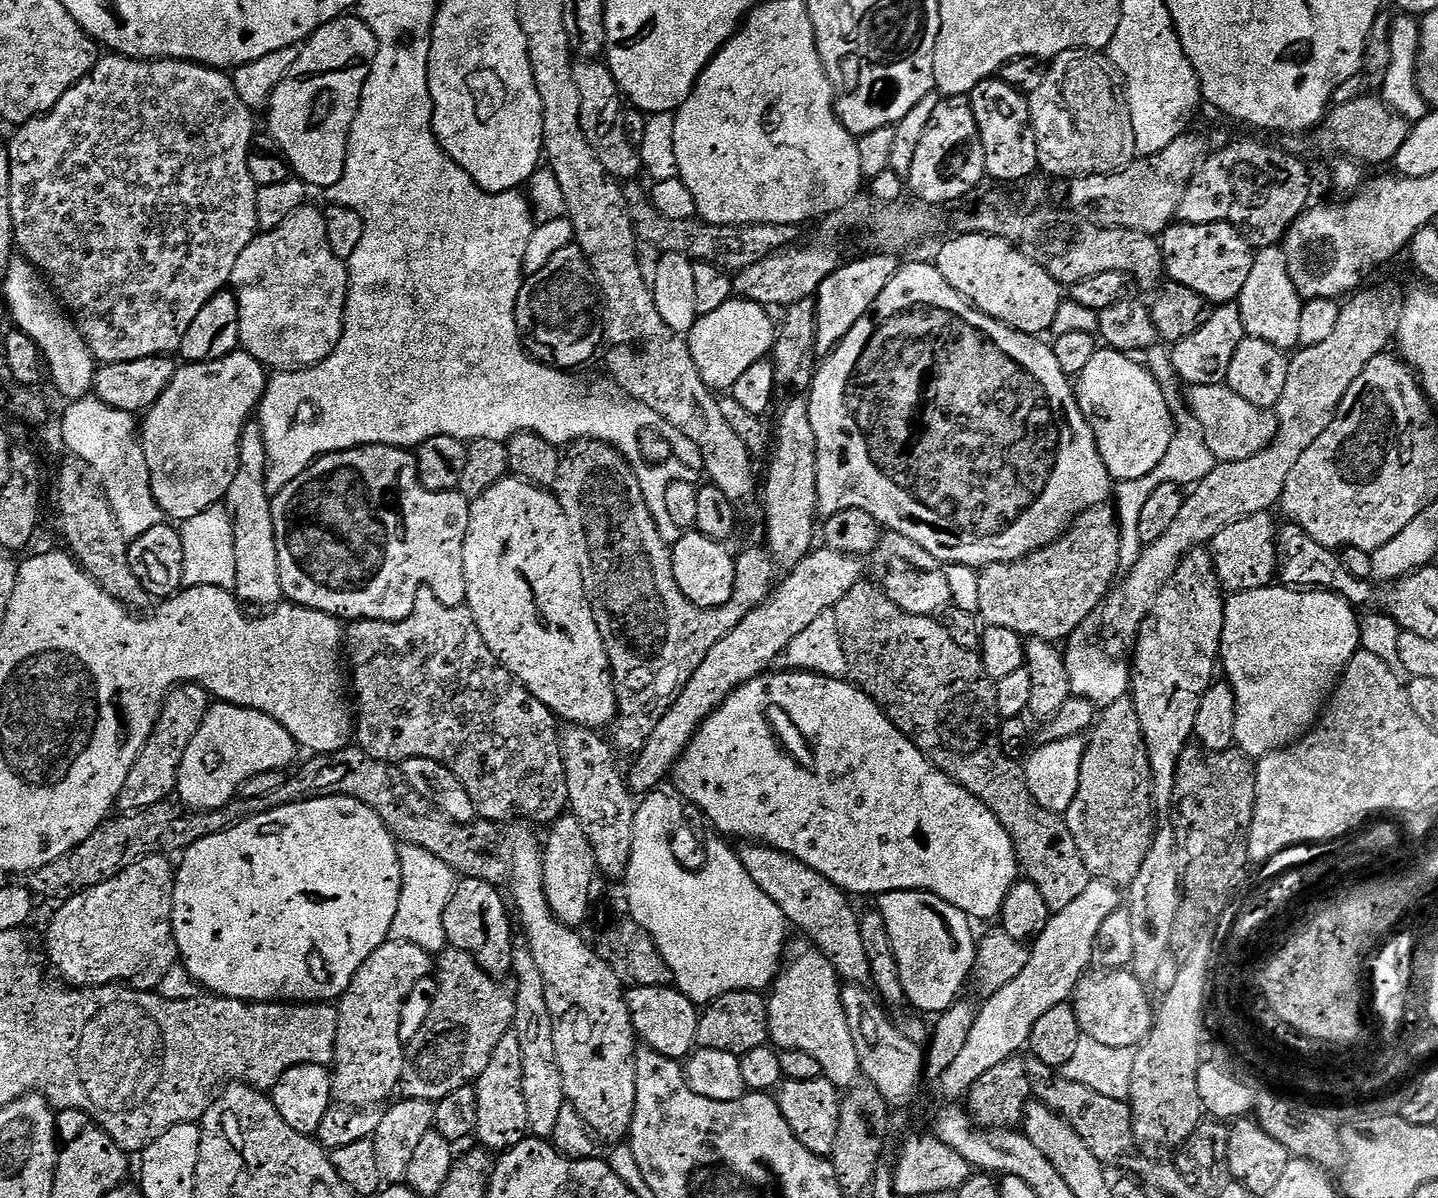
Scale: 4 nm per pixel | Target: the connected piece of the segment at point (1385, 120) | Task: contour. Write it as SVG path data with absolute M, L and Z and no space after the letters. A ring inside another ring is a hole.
M1365 94L1357 100L1335 105L1311 133L1312 140L1324 152L1337 152L1340 158L1347 158L1361 165L1388 164L1408 144L1410 122L1385 104L1379 95Z

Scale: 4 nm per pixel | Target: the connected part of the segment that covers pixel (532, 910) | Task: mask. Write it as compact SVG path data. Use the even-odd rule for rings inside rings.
M520 828L512 836L508 848L512 851L512 860L510 859L510 885L512 884L512 900L510 896L510 904L514 909L515 915L518 917L518 924L524 927L524 936L526 939L526 947L530 950L530 954L534 954L534 962L538 962L538 970L542 974L542 982L546 990L546 1006L550 1008L550 1018L554 1022L554 1050L558 1050L558 1070L562 1070L562 1086L564 1087L564 1098L567 1103L574 1106L574 1110L578 1110L578 1114L592 1129L593 1133L601 1141L612 1140L611 1142L620 1142L627 1137L632 1119L634 1118L634 1106L636 1105L636 1087L634 1086L634 1062L636 1061L636 1050L638 1047L638 1037L636 1031L632 1028L630 1022L630 1010L628 1009L628 998L625 989L622 987L620 980L614 974L614 970L608 964L607 959L599 951L596 952L580 937L581 933L575 928L568 928L554 916L554 910L550 910L550 902L546 902L546 894L544 893L544 858L542 855L542 844L536 836L528 828Z

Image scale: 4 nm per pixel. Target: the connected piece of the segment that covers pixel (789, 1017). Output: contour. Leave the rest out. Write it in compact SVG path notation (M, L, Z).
M807 951L797 960L789 964L787 961L771 985L767 997L768 1035L777 1049L789 1053L806 1050L806 1054L814 1057L815 1067L824 1071L821 1072L823 1079L831 1082L837 1090L847 1090L857 1083L861 1070L858 1050L854 1050L854 1038L850 1038L850 1026L840 1001L842 981L832 963L820 951Z

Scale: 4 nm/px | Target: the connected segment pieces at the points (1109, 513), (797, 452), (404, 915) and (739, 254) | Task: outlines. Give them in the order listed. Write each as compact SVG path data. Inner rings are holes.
M1105 502L1087 508L1085 512L1080 513L1073 522L1071 528L1063 536L1053 542L1050 546L1039 548L1036 552L1031 552L1029 556L1024 556L1021 560L1006 562L1005 564L986 564L978 572L978 616L987 626L1006 626L1006 630L1014 630L1018 635L1034 640L1047 640L1049 642L1067 641L1077 630L1085 627L1084 619L1092 611L1099 609L1105 603L1106 597L1111 593L1114 587L1114 581L1117 579L1116 572L1121 571L1120 566L1120 521L1116 518L1116 509L1111 503Z
M800 394L789 396L792 397L781 406L780 421L774 426L772 461L768 464L768 477L762 480L764 524L768 527L766 551L780 570L798 566L812 552L812 539L818 536L818 454L814 426L810 423L807 399Z
M401 843L398 851L402 887L398 898L398 914L394 914L392 923L391 939L410 942L414 946L422 946L422 950L430 954L439 954L449 947L444 915L458 877L450 866L446 866L446 862L442 862L442 858L434 858L430 850L422 850L417 844Z
M636 182L623 185L632 229L636 232L637 240L658 246L662 254L682 254L687 260L704 261L723 268L728 274L735 274L746 270L746 266L754 266L754 262L762 262L762 258L770 258L770 254L778 250L792 247L801 239L801 229L794 224L705 224L699 218L666 218L652 205L649 193L645 189L643 192L638 185Z

